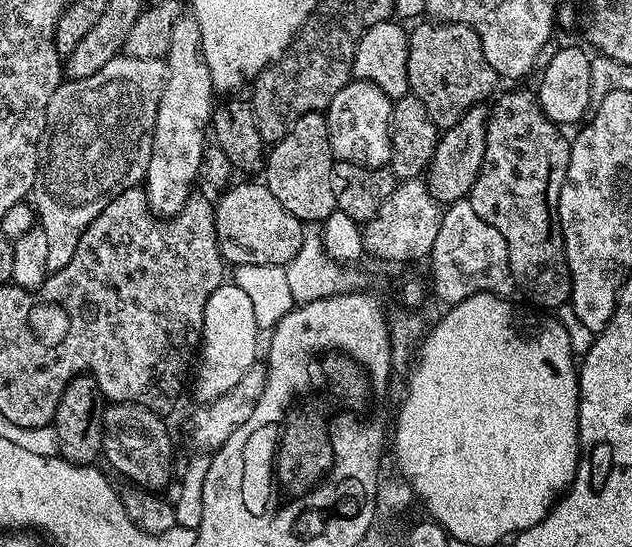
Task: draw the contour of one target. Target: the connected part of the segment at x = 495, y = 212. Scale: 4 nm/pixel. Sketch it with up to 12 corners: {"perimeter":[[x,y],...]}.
{"perimeter":[[534,92],[494,98],[469,200],[540,310],[571,276],[553,220],[569,145]]}

